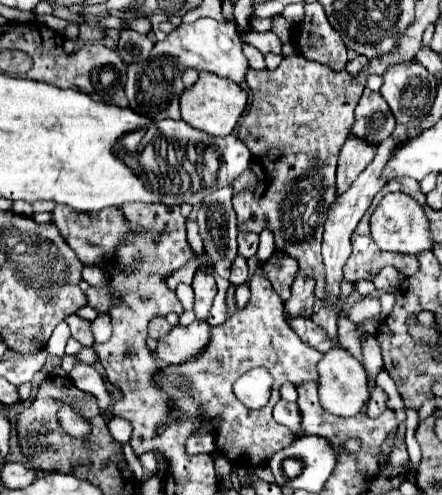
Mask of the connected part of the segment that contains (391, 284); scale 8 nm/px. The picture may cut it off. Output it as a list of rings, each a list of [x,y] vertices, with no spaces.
[[[385,266],[385,268],[375,276],[373,284],[375,284],[377,292],[383,294],[383,292],[389,292],[389,290],[393,290],[393,288],[399,288],[403,280],[405,280],[405,276],[403,276],[399,270],[395,270],[393,266]]]

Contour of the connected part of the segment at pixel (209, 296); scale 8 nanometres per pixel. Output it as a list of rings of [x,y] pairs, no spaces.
[[[197,270],[195,272],[195,278],[193,278],[193,292],[195,292],[195,314],[197,314],[197,320],[205,320],[209,316],[209,308],[213,304],[213,298],[215,298],[215,280],[211,274],[203,272],[203,270]]]

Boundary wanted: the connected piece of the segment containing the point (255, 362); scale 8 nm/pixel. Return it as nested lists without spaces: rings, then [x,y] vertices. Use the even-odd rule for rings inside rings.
[[[261,264],[253,274],[253,278],[249,280],[249,288],[251,288],[249,304],[241,312],[235,312],[223,324],[211,328],[211,342],[205,348],[205,352],[197,356],[193,362],[161,370],[161,374],[157,374],[157,384],[163,386],[163,390],[167,390],[171,398],[171,408],[175,412],[181,410],[185,416],[195,418],[199,416],[199,410],[205,410],[209,420],[219,416],[221,422],[215,432],[217,452],[227,456],[231,464],[257,468],[265,466],[277,450],[289,446],[295,440],[295,434],[287,426],[277,424],[271,414],[275,402],[281,400],[279,396],[281,384],[289,380],[297,386],[299,382],[305,380],[317,380],[317,362],[321,356],[319,354],[315,356],[313,348],[303,346],[303,340],[285,320],[283,302],[273,290],[273,286],[269,286],[269,280],[263,278]],[[257,366],[267,368],[275,382],[271,402],[261,410],[251,410],[235,398],[233,382],[241,374]]]

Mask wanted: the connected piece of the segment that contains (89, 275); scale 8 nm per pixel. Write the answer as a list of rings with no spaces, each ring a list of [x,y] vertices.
[[[87,264],[83,266],[83,278],[95,287],[99,287],[107,283],[107,278],[98,267],[93,266],[93,270],[91,270],[91,266],[87,266]]]

